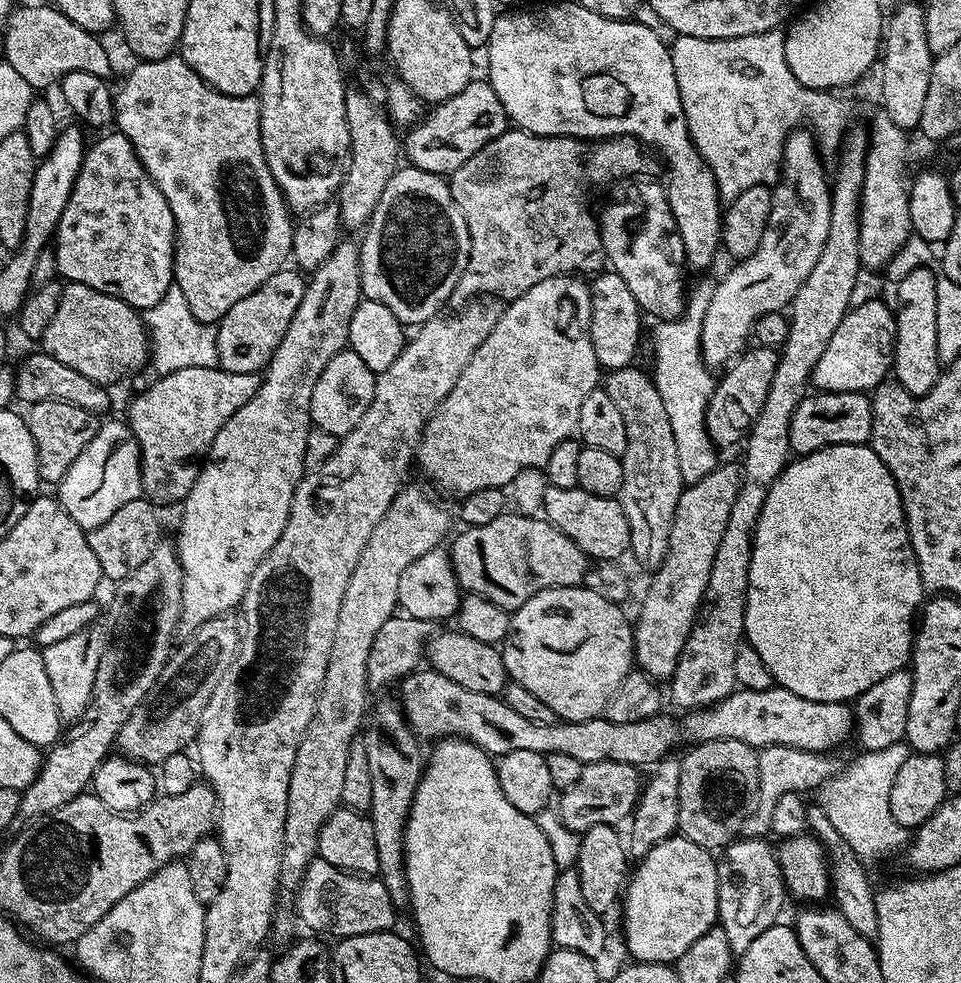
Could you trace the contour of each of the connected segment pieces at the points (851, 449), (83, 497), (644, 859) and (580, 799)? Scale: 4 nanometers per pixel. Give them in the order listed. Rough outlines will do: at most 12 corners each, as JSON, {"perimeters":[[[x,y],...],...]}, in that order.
{"perimeters":[[[871,446],[788,463],[752,536],[747,643],[855,701],[925,596]],[[104,420],[58,485],[91,530],[141,499],[140,447]],[[679,834],[631,869],[633,961],[675,965],[718,920],[718,864]],[[584,765],[559,793],[570,830],[620,826],[636,808],[641,769]]]}

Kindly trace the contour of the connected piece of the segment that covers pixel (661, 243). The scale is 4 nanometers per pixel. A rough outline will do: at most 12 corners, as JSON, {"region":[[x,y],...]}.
{"region":[[656,178],[598,212],[611,271],[641,313],[684,313],[668,249],[676,223]]}

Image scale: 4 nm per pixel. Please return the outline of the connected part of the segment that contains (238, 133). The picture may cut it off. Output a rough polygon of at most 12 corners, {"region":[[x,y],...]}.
{"region":[[140,60],[115,127],[216,324],[292,254],[260,102]]}

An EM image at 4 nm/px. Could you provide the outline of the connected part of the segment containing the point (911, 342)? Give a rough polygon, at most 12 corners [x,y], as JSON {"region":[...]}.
{"region":[[916,267],[895,285],[892,372],[911,396],[942,371],[937,273]]}

